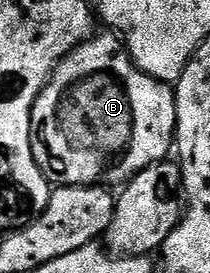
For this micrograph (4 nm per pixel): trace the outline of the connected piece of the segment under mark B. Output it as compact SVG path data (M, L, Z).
M93 34L57 64L32 107L34 162L53 186L123 186L151 164L169 159L176 139L176 94L171 84L150 78L132 61L121 37Z

